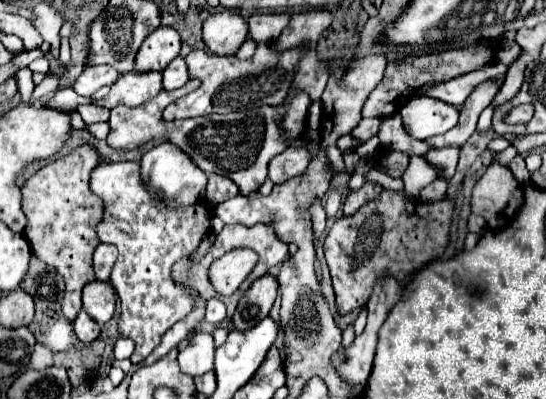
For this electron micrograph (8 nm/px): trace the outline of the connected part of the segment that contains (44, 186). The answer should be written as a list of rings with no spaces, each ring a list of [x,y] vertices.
[[[81,145],[81,147],[77,147],[73,153],[65,155],[63,159],[57,159],[57,163],[49,163],[49,165],[45,165],[43,169],[39,169],[39,171],[21,187],[21,191],[23,191],[23,211],[25,211],[25,215],[27,215],[27,227],[25,227],[23,235],[25,235],[27,241],[31,243],[33,255],[37,255],[43,263],[53,265],[57,271],[61,271],[61,275],[63,275],[63,279],[65,279],[65,285],[67,285],[67,287],[65,287],[65,299],[63,299],[63,313],[65,313],[65,317],[67,317],[69,321],[73,321],[73,319],[77,317],[79,309],[81,309],[81,289],[83,289],[89,281],[95,281],[95,273],[93,273],[93,251],[95,251],[95,247],[99,245],[99,239],[97,239],[97,235],[95,235],[95,225],[101,221],[103,203],[101,203],[101,199],[99,199],[97,195],[93,195],[93,193],[89,191],[89,175],[91,175],[91,171],[93,171],[97,165],[99,165],[99,155],[97,155],[97,151],[95,151],[93,147],[89,147],[89,145]]]

